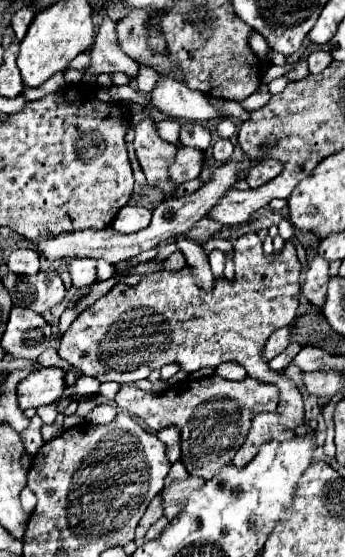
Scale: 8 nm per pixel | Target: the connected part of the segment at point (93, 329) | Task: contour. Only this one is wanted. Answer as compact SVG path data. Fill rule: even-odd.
M246 233L238 239L234 239L234 263L236 263L236 275L234 279L220 277L214 281L212 289L202 289L194 283L194 271L192 267L184 267L180 271L156 271L150 275L144 275L140 283L126 285L116 283L104 297L100 297L92 307L82 311L74 323L68 327L68 331L62 335L58 355L80 369L84 375L96 377L100 383L118 382L132 383L146 379L150 371L162 369L168 363L180 365L180 371L198 371L204 367L216 367L224 361L240 363L250 377L276 385L280 392L280 405L272 413L258 413L252 419L252 427L248 431L248 437L244 445L236 451L232 463L242 467L246 461L250 461L264 441L270 439L286 439L294 435L294 429L302 425L304 421L304 405L302 395L296 389L296 383L286 379L284 375L270 371L268 363L262 361L260 351L266 343L266 337L292 323L296 317L298 307L298 293L300 293L300 261L296 255L296 249L292 243L284 243L284 249L280 255L264 255L262 241L256 233Z

